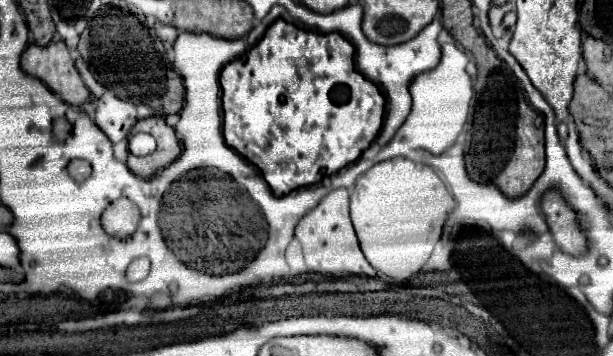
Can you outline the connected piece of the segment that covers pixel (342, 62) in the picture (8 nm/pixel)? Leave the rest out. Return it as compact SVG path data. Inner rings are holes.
M276 20L264 34L264 38L250 48L244 56L240 56L238 60L234 60L232 64L228 64L222 72L220 72L220 86L222 86L222 102L224 102L224 138L226 144L236 150L238 154L242 154L248 162L252 162L264 176L264 180L268 182L268 186L272 188L272 192L276 196L284 196L292 190L298 190L300 186L310 186L320 182L324 176L336 174L338 170L342 170L344 166L356 162L362 152L372 144L372 140L378 136L380 128L382 128L382 118L384 118L384 96L380 94L380 90L364 76L360 76L360 72L356 72L354 68L354 48L352 44L332 32L332 34L316 34L316 32L308 32L302 30L290 22L284 20Z

